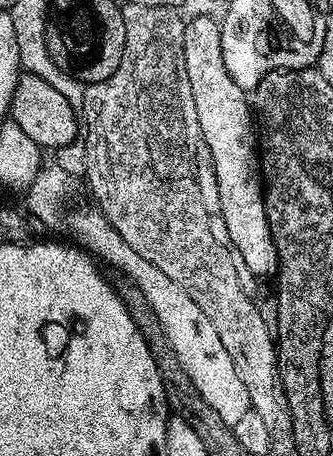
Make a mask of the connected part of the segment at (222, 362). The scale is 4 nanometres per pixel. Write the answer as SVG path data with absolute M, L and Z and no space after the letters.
M55 161L47 162L24 192L25 214L31 220L39 219L50 231L67 231L71 235L69 238L95 260L103 264L111 263L116 270L123 271L130 278L127 280L133 287L140 289L140 293L144 293L148 300L148 305L152 305L152 313L156 313L164 329L164 337L168 337L170 348L176 353L176 361L180 361L184 373L188 373L188 377L192 379L196 393L204 397L208 409L215 411L220 421L233 425L251 410L248 389L244 389L244 381L240 381L236 374L232 357L228 357L228 349L224 349L212 321L208 321L208 317L200 313L200 305L192 301L184 288L176 285L176 281L171 281L161 269L156 269L152 261L144 261L144 257L140 257L140 253L136 253L136 249L132 249L132 245L128 245L128 241L124 241L124 237L120 237L120 233L112 229L97 206L85 207L82 203L75 203L72 200L74 183L75 176L62 169Z

